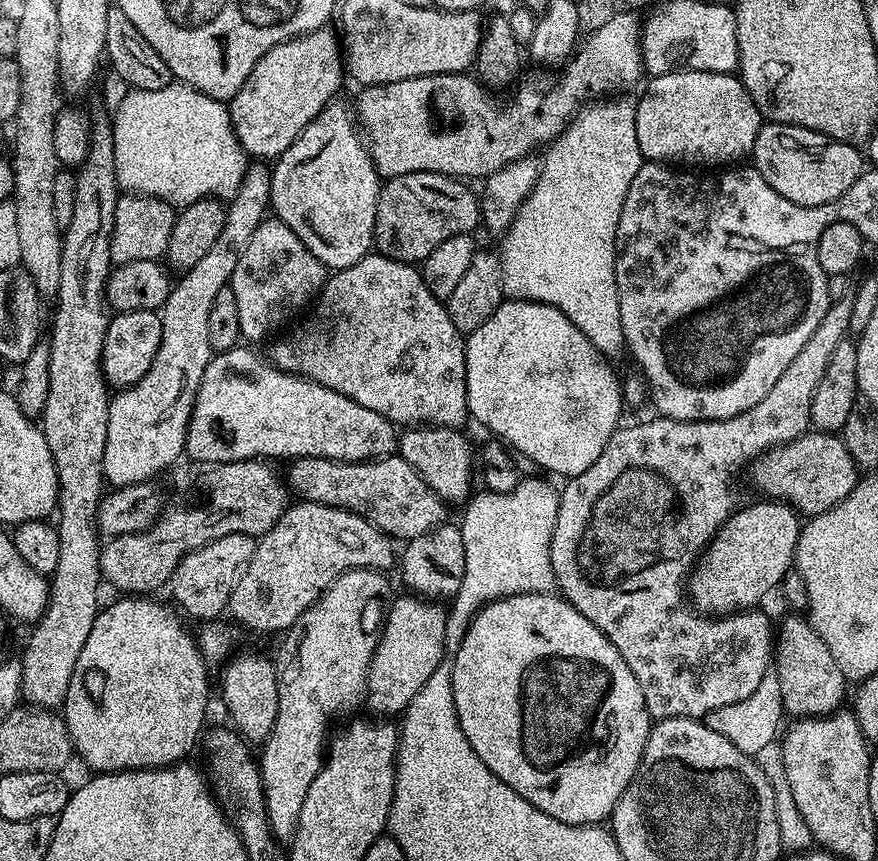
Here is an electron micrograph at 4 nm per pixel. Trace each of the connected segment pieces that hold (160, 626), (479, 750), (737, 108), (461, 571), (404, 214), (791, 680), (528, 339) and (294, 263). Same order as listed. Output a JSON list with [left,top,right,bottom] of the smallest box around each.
[[62,594,209,773],[454,592,653,825],[635,72,762,166],[398,522,466,602],[374,172,482,265],[774,614,846,718],[466,299,626,478],[231,218,326,341]]

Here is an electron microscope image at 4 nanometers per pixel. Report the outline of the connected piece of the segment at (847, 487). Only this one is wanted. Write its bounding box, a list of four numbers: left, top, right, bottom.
[750,430,858,517]

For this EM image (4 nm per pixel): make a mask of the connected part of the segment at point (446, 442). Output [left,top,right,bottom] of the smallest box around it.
[398,426,473,505]

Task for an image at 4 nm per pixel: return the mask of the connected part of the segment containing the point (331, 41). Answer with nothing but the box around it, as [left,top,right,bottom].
[230,26,346,162]

